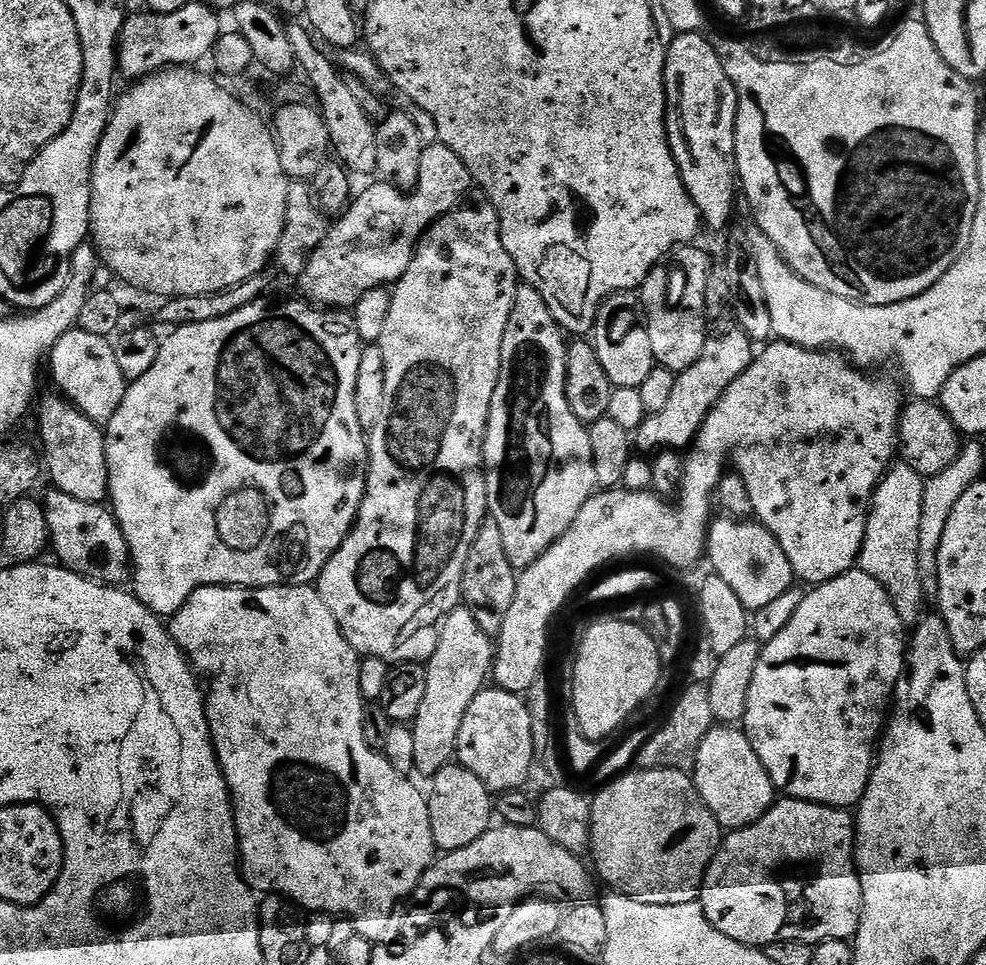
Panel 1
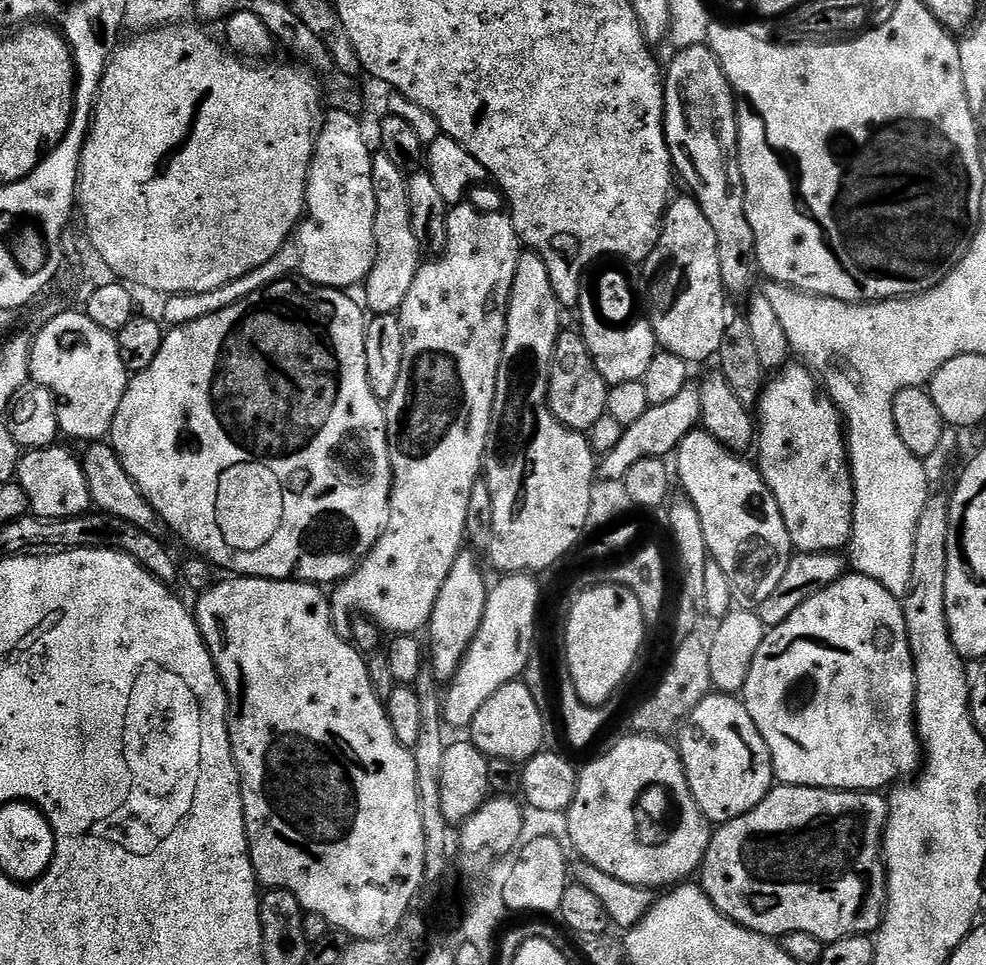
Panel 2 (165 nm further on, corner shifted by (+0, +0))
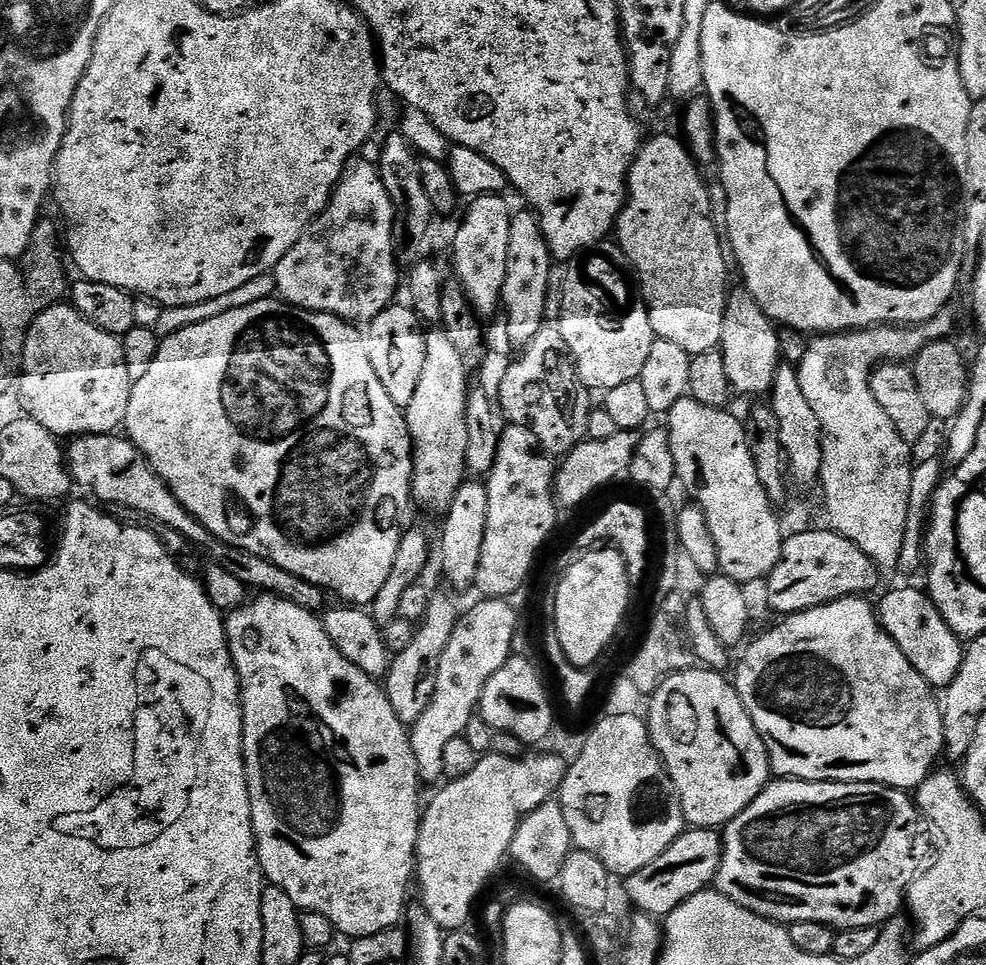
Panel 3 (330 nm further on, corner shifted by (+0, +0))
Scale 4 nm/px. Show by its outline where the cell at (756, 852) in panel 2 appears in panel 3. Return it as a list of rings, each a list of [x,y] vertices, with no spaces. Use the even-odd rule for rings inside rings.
[[[776,778],[764,787],[754,802],[750,802],[750,806],[746,806],[746,810],[742,810],[742,814],[738,814],[738,818],[723,829],[724,853],[714,884],[726,898],[738,902],[738,906],[785,926],[794,922],[822,922],[833,930],[880,928],[905,907],[908,888],[921,871],[920,863],[928,856],[928,832],[930,825],[917,808],[915,799],[899,788],[885,784],[839,784],[825,780]]]

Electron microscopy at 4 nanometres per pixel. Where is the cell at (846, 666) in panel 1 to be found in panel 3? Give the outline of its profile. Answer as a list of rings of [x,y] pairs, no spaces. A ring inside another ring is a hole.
[[[863,595],[847,596],[822,606],[814,606],[805,612],[793,612],[785,615],[781,624],[773,626],[769,632],[764,632],[752,645],[749,643],[743,649],[744,657],[736,668],[734,683],[736,693],[742,698],[758,734],[768,751],[768,762],[771,771],[777,777],[789,780],[825,780],[839,784],[885,784],[901,790],[915,790],[921,782],[932,775],[937,767],[936,759],[941,759],[944,750],[944,731],[942,730],[942,704],[932,685],[926,683],[922,674],[910,666],[906,654],[898,650],[898,646],[886,634],[880,624],[880,618],[873,601]]]

